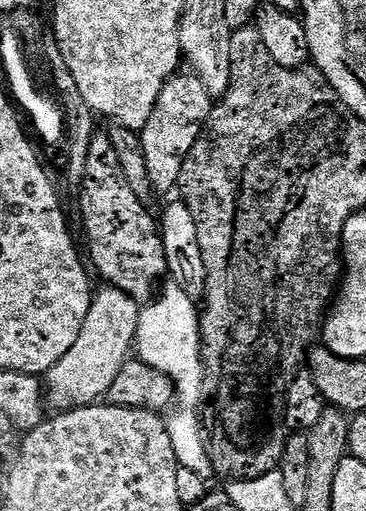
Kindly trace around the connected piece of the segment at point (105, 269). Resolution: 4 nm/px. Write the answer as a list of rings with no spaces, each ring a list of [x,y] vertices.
[[[107,134],[93,136],[90,150],[86,154],[86,170],[79,182],[78,191],[80,191],[80,218],[84,222],[84,232],[88,235],[87,259],[90,264],[92,259],[91,267],[94,272],[96,267],[96,272],[104,279],[105,285],[122,290],[122,294],[134,298],[137,304],[143,306],[149,303],[157,295],[162,281],[168,276],[166,250],[162,246],[160,225],[157,217],[151,216],[150,208],[143,205],[134,191],[130,190],[130,185],[122,174],[117,151],[114,150],[114,145]]]

